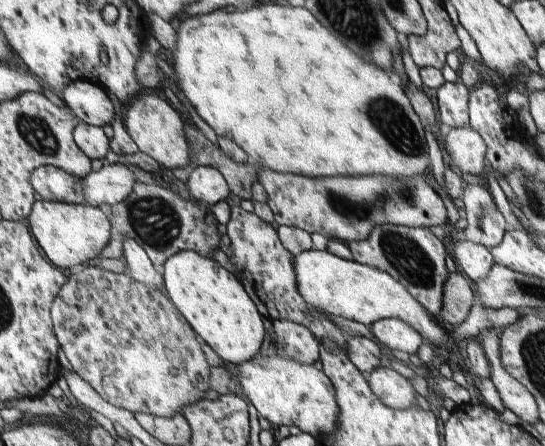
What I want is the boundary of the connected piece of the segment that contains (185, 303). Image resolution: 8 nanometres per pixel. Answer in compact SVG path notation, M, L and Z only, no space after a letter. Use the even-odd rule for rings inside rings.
M181 251L165 261L163 274L169 298L184 320L213 348L219 361L240 365L260 354L265 338L263 318L257 312L251 294L229 270L209 256Z

